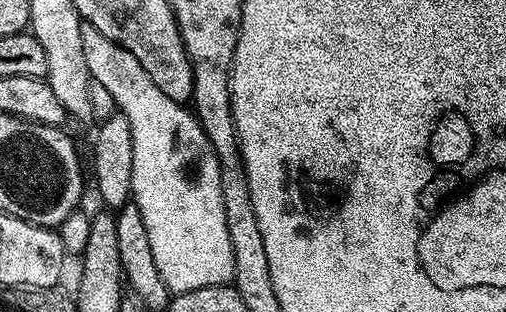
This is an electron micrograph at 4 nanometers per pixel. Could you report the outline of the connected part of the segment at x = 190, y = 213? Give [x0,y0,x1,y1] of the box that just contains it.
[81,21,233,295]

